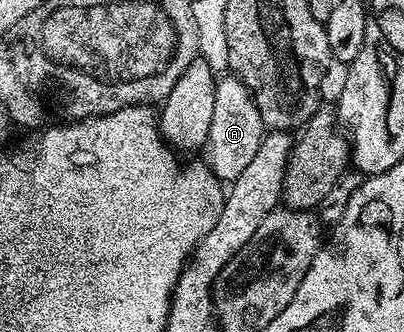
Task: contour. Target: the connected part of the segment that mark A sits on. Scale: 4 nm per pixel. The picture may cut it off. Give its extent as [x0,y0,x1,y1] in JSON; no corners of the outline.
[208,77,264,181]

